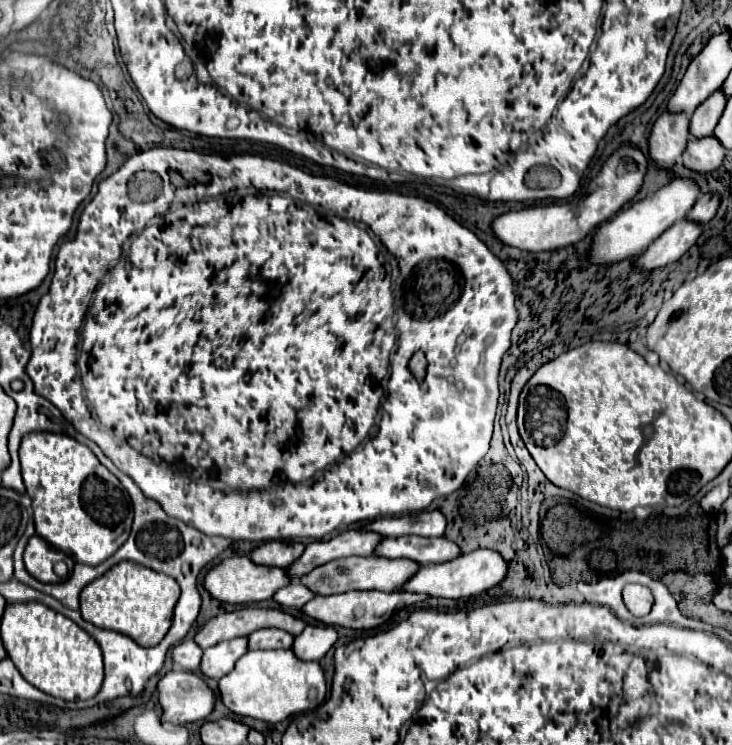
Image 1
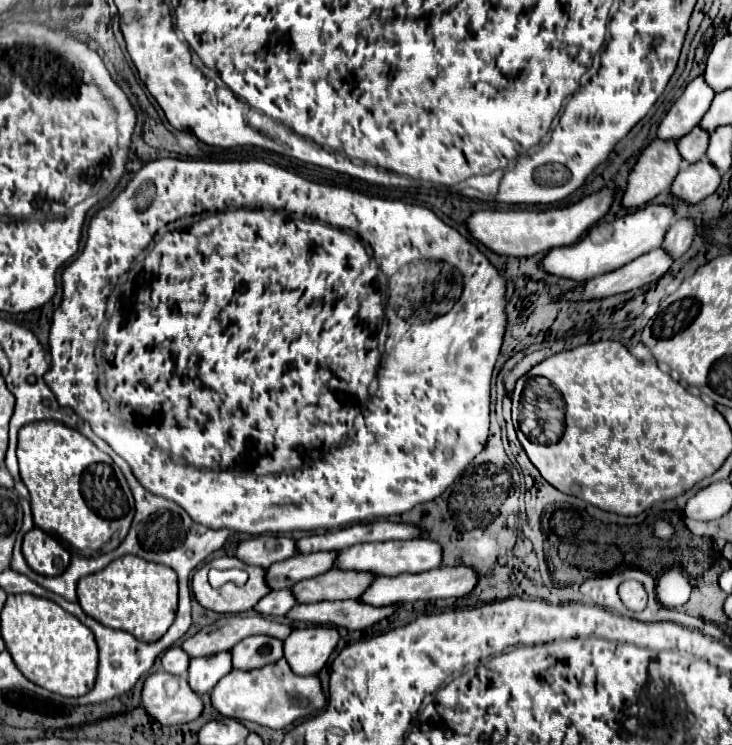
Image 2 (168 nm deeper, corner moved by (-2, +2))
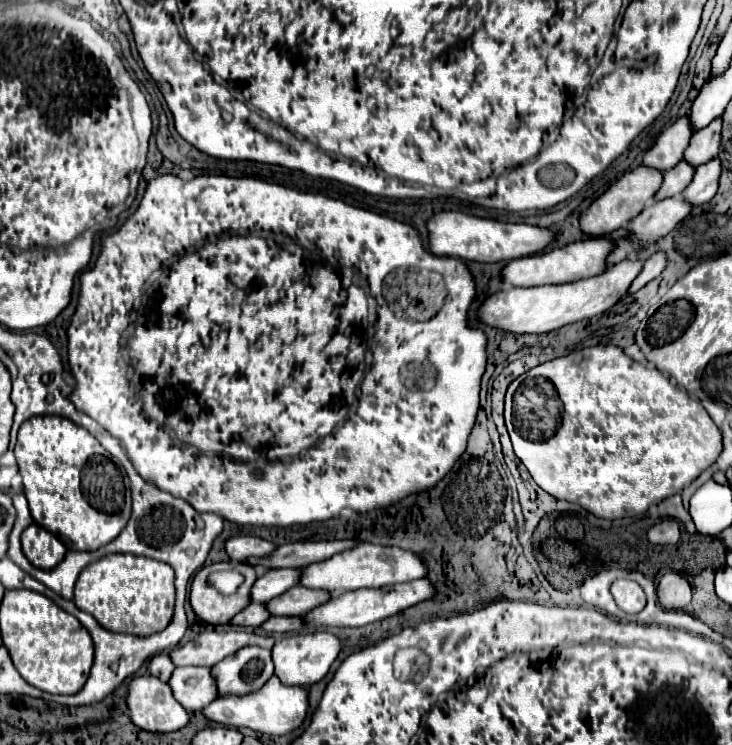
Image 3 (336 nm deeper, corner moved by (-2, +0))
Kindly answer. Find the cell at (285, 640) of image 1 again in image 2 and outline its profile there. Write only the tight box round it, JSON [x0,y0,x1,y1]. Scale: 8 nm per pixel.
[232,636,282,672]

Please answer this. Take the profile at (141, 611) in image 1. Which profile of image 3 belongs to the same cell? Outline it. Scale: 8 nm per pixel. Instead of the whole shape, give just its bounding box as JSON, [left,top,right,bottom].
[74,554,174,638]

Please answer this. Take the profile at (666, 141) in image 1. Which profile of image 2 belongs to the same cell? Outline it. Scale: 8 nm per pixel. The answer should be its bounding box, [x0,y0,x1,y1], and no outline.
[620,140,682,208]

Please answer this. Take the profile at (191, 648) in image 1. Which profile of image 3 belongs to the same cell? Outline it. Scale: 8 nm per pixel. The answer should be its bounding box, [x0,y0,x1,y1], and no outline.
[150,654,176,682]

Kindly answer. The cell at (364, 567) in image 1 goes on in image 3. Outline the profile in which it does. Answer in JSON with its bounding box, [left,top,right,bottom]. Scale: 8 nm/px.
[266,588,332,616]

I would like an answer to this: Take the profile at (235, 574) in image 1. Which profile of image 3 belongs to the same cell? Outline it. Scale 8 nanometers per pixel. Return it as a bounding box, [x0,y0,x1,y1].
[190,562,256,624]

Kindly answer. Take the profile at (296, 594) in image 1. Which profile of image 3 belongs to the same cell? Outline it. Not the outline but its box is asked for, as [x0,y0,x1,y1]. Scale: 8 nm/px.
[232,602,272,628]

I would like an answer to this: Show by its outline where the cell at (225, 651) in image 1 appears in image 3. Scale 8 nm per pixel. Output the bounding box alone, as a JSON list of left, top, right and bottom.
[170,668,216,710]

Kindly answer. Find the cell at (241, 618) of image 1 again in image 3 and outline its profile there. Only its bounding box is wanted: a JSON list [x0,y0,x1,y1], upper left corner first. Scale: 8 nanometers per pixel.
[170,630,274,666]

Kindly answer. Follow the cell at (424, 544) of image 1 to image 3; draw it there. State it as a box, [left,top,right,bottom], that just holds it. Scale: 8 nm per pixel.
[300,544,428,592]

